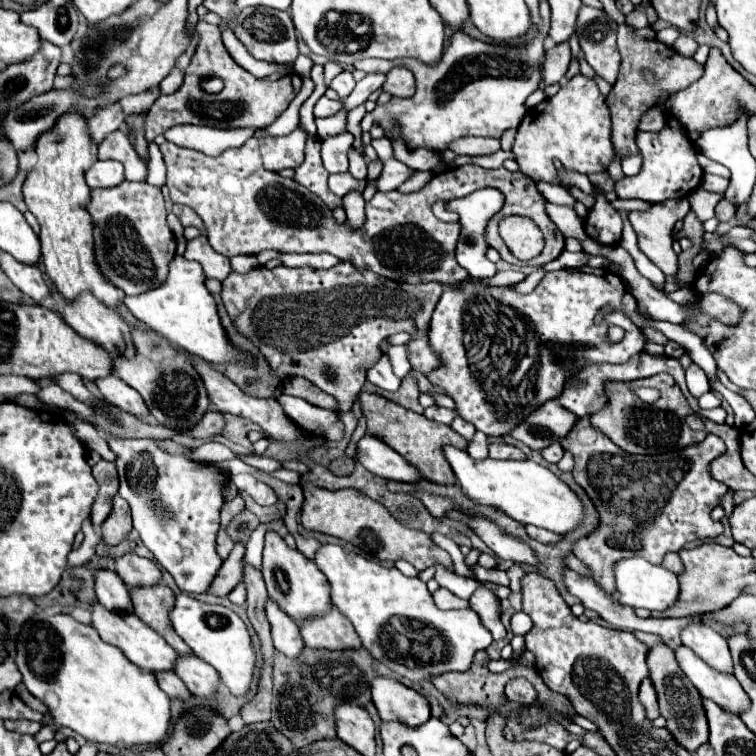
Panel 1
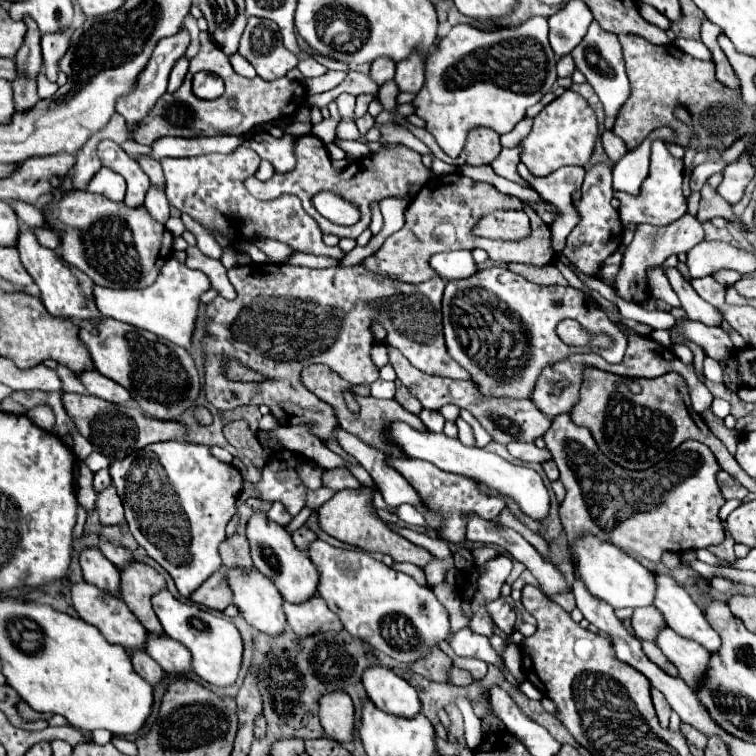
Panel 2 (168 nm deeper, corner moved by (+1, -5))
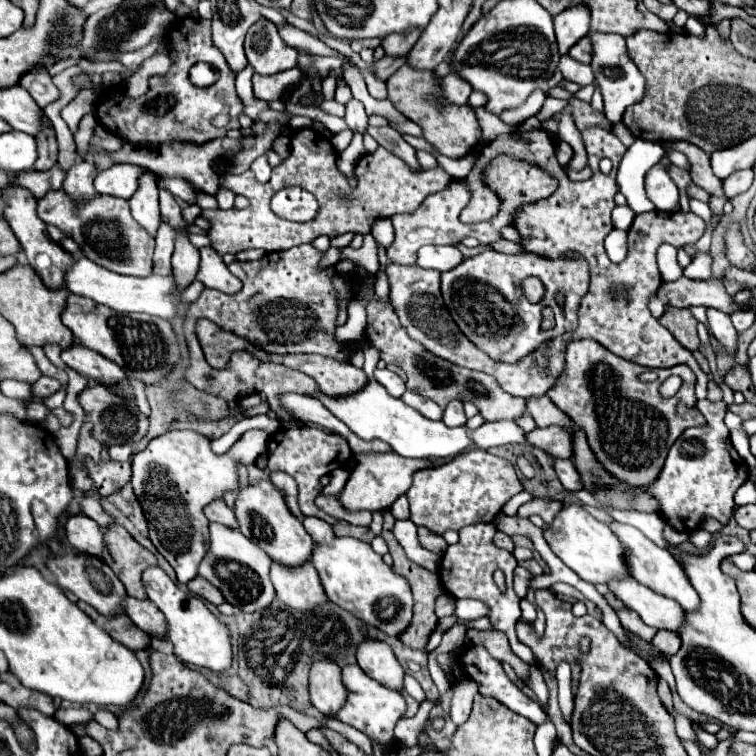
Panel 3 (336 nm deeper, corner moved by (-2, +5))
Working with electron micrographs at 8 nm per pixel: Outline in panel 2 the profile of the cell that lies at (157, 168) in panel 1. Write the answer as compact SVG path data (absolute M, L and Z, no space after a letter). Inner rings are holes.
M149 188L147 198L145 198L145 208L151 214L151 218L155 218L159 224L165 224L169 218L169 202L165 198L165 192L159 188Z

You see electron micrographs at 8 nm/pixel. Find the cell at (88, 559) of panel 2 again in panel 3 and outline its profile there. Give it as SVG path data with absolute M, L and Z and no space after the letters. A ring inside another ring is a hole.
M84 514L68 518L66 536L68 536L68 542L72 544L72 548L76 548L78 552L90 554L90 556L100 558L106 548L102 530L98 528L98 524L94 524L94 520L90 520Z

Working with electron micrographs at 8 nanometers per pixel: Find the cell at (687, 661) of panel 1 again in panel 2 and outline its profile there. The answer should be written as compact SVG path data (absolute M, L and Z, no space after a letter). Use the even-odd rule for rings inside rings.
M669 626L659 630L655 644L675 666L679 666L679 676L687 682L687 686L695 688L709 666L709 652L697 642L675 634Z

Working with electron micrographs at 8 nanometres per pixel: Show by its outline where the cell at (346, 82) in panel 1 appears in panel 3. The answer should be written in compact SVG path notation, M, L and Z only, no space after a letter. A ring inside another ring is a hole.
M352 98L348 104L346 104L346 116L344 116L346 124L350 126L352 132L366 132L366 126L368 126L368 116L364 112L364 106Z

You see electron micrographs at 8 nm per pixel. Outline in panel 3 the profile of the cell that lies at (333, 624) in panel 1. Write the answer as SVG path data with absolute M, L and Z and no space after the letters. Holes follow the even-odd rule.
M310 562L302 568L280 568L280 564L272 564L270 578L278 600L292 610L310 612L328 602L320 576Z

